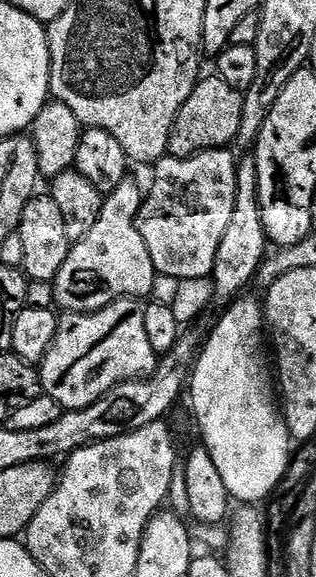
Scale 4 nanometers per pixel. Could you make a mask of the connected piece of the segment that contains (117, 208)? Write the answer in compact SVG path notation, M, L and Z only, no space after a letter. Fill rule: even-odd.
M131 179L118 183L116 190L104 197L104 206L94 227L69 248L66 263L62 263L56 276L56 301L62 308L72 309L68 311L73 314L88 313L104 308L117 297L148 299L153 296L158 274L136 226L141 200L142 185L140 189L139 183Z

